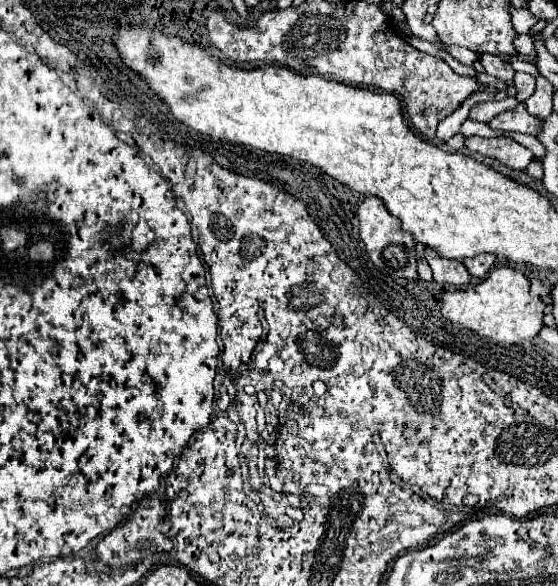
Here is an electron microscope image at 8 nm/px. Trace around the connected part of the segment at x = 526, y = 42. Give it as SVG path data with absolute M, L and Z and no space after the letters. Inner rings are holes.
M527 34L518 35L514 39L514 46L517 51L517 56L536 56L535 47L531 37Z

